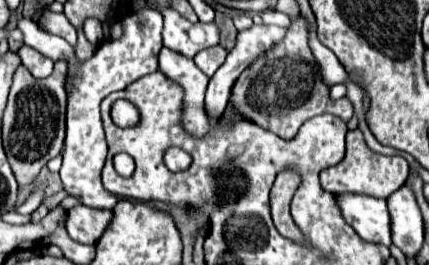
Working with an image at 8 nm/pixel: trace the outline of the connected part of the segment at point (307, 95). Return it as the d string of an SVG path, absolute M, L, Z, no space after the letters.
M303 17L291 23L289 33L281 43L255 59L255 63L239 75L231 93L231 103L249 121L277 133L283 139L293 139L303 121L315 115L331 113L346 122L353 117L353 105L347 99L333 101L329 97L329 87L321 81L319 67L307 45L307 23Z

